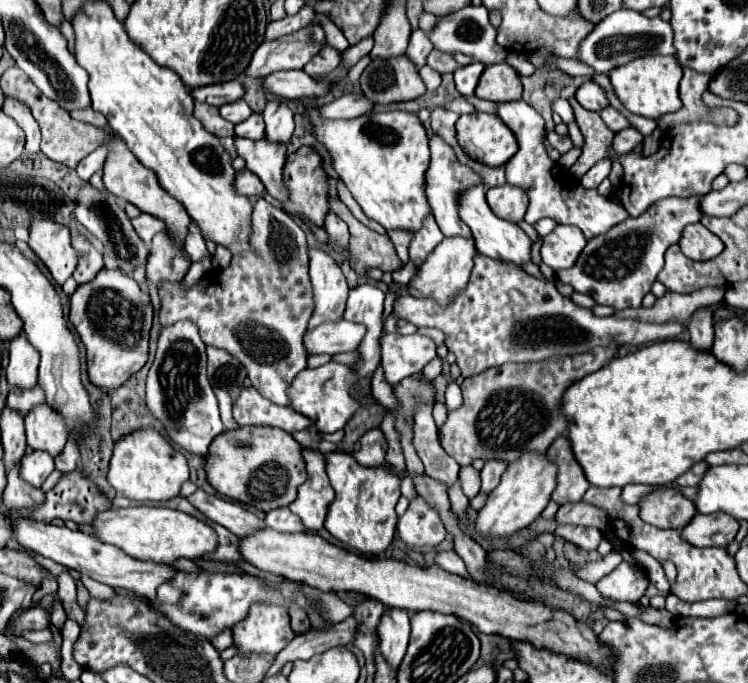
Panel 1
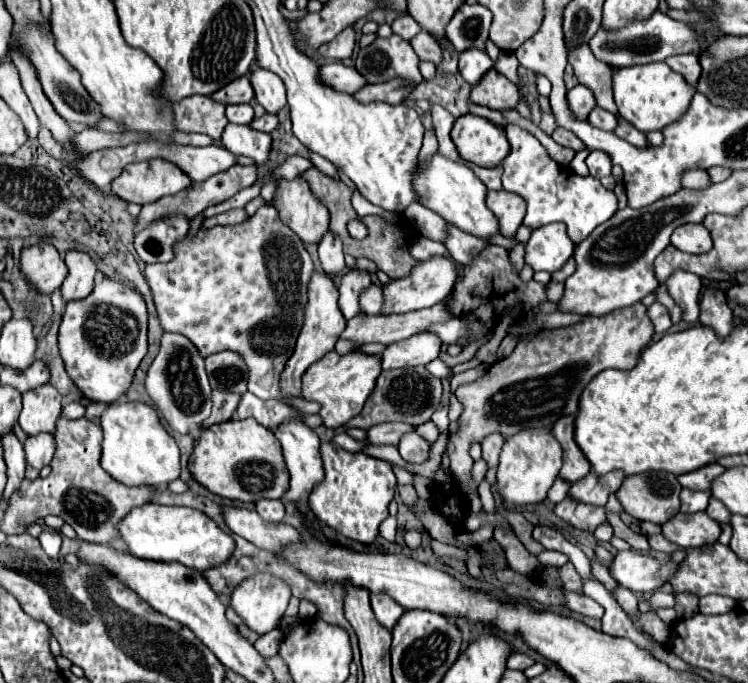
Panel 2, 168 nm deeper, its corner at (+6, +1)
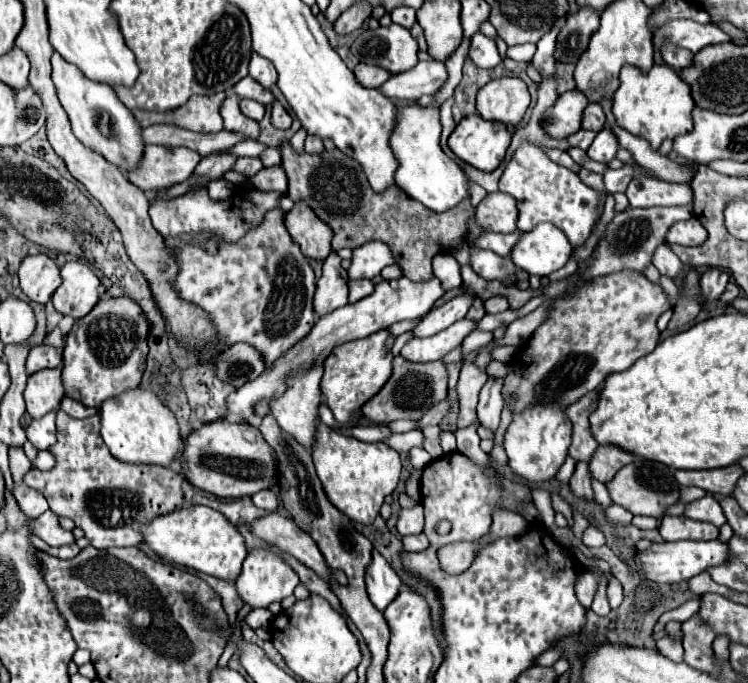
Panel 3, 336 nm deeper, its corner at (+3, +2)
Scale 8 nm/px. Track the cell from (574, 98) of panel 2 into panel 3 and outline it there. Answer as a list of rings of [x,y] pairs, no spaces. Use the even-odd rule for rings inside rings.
[[[567,91],[559,95],[555,105],[545,111],[545,133],[553,139],[567,139],[569,135],[577,133],[581,129],[583,109],[587,105],[587,99],[583,99],[583,95],[579,95],[577,91]]]

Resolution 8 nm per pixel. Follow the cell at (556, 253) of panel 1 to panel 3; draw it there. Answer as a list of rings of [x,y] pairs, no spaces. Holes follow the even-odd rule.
[[[549,223],[537,225],[533,231],[523,233],[511,251],[513,263],[529,275],[545,277],[561,269],[573,253],[567,237]]]

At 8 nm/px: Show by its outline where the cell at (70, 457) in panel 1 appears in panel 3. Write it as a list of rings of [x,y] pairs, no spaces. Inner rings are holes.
[[[63,397],[61,403],[59,403],[59,409],[65,411],[67,415],[71,417],[91,417],[91,415],[97,415],[99,409],[95,407],[85,407],[83,403],[75,401],[75,399],[69,399],[69,397]]]

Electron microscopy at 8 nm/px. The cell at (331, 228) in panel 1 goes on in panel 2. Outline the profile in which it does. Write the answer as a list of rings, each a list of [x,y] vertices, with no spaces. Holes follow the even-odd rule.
[[[328,230],[320,244],[318,244],[318,254],[320,254],[320,262],[326,274],[338,274],[344,270],[344,254],[342,254],[342,240],[340,236],[336,236],[332,230]]]

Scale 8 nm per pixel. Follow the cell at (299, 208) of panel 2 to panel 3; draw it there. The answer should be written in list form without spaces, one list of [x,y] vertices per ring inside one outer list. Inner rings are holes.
[[[297,201],[285,215],[285,227],[307,259],[323,261],[331,253],[331,227],[327,227],[305,203]]]

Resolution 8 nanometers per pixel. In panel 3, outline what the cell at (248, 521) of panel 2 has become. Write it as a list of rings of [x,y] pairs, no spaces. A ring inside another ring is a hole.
[[[271,513],[267,517],[261,517],[253,523],[255,535],[261,539],[269,541],[271,545],[277,545],[279,549],[291,553],[295,559],[299,559],[303,565],[313,569],[323,581],[347,585],[347,577],[343,571],[333,571],[327,563],[325,557],[321,555],[317,543],[311,539],[309,533],[305,533],[291,517],[285,517],[281,513]]]

